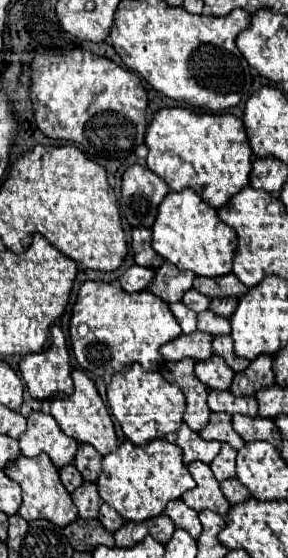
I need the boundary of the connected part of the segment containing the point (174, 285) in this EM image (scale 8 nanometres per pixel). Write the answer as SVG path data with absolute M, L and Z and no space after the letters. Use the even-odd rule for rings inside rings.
M168 263L162 265L156 271L154 281L148 285L148 291L158 295L162 301L166 303L176 303L182 299L182 295L192 289L192 281L194 281L196 273L192 271L182 271L176 265Z

